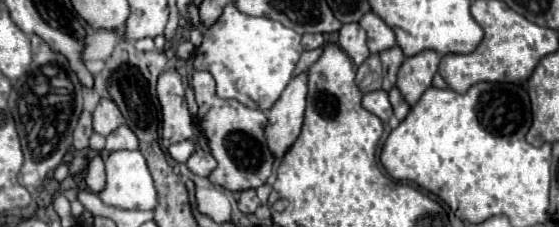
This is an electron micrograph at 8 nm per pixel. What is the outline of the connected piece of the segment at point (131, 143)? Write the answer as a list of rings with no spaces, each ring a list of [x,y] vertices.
[[[127,125],[117,127],[107,137],[107,151],[123,151],[123,149],[137,149],[137,147],[139,147],[137,137],[135,137],[135,133]]]

